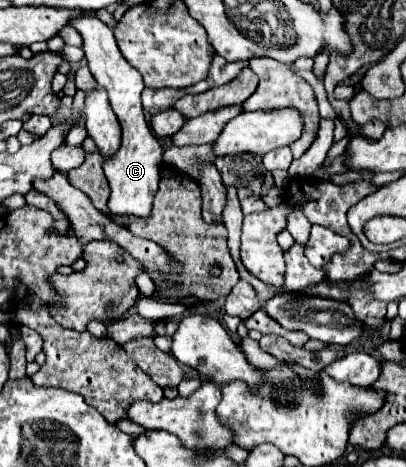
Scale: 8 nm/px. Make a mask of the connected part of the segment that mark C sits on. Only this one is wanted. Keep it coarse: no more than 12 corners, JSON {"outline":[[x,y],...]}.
{"outline":[[99,18],[71,24],[123,128],[103,160],[113,214],[149,216],[163,148],[141,74]]}

